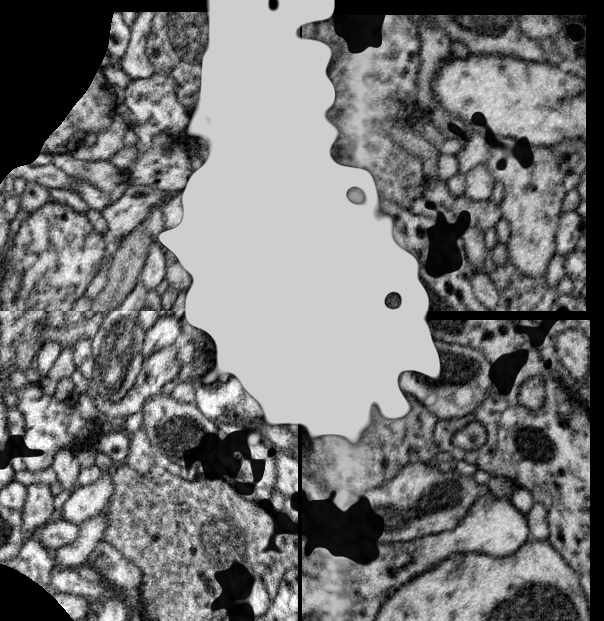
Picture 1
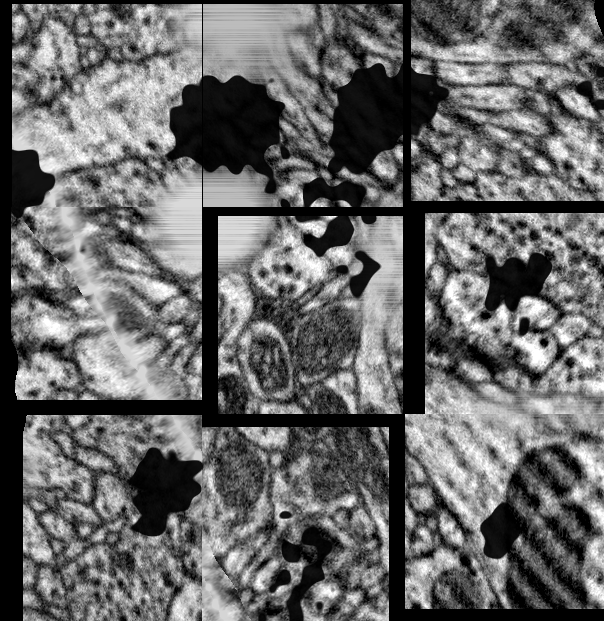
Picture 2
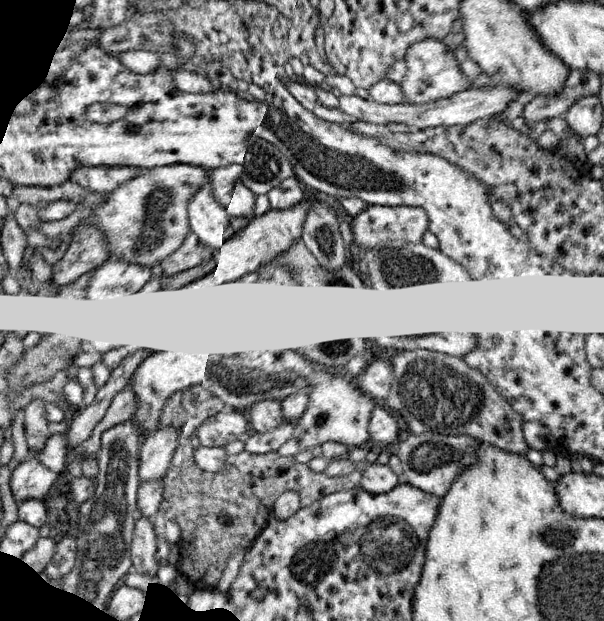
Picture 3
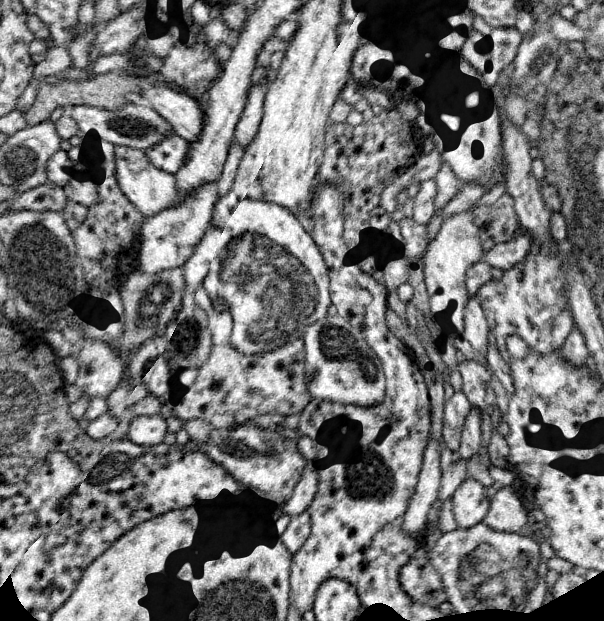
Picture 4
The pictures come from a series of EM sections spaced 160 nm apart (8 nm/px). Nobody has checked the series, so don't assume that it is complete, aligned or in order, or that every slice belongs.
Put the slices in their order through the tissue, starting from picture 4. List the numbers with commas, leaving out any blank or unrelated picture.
4, 1, 3, 2

